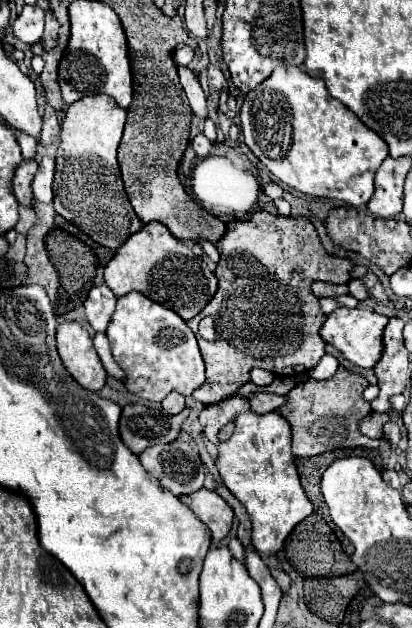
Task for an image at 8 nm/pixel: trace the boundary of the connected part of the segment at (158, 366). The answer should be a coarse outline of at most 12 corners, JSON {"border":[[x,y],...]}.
{"border":[[140,293],[106,329],[124,387],[152,403],[192,395],[204,361],[192,329]]}

